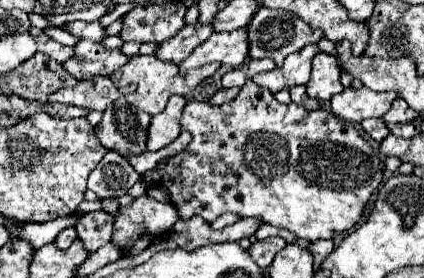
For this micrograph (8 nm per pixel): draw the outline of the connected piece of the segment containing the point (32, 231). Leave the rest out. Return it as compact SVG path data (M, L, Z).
M67 215L67 217L57 217L55 221L47 221L43 225L31 225L31 223L25 223L23 225L23 231L19 237L31 241L31 245L35 249L41 249L43 245L49 245L53 243L53 239L57 237L59 231L63 231L67 225L75 225L79 221L79 217L73 217L73 215Z

